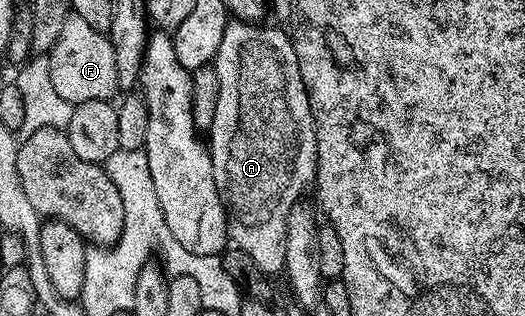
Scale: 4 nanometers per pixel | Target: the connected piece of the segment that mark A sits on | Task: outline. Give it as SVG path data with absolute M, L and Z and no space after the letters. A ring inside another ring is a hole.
M236 19L230 20L229 25L223 31L223 43L219 43L219 51L215 58L215 68L217 71L217 82L219 83L219 91L217 92L217 102L215 103L215 115L213 116L212 123L207 127L207 148L209 150L209 158L211 159L211 167L213 168L213 174L215 175L215 187L219 191L219 199L223 203L225 208L225 220L229 225L229 241L232 242L234 246L243 251L247 251L247 255L251 255L251 259L255 259L257 268L261 270L262 273L266 275L274 275L273 273L280 274L285 267L285 236L287 235L287 219L289 218L289 211L294 205L298 204L302 200L301 197L305 193L305 188L312 186L314 184L315 178L317 176L317 130L313 128L313 112L309 106L309 96L305 90L305 84L301 78L301 72L299 71L299 59L295 55L295 47L291 43L288 33L280 27L274 27L274 29L268 29L268 24L265 23L254 23L251 21L238 21Z

